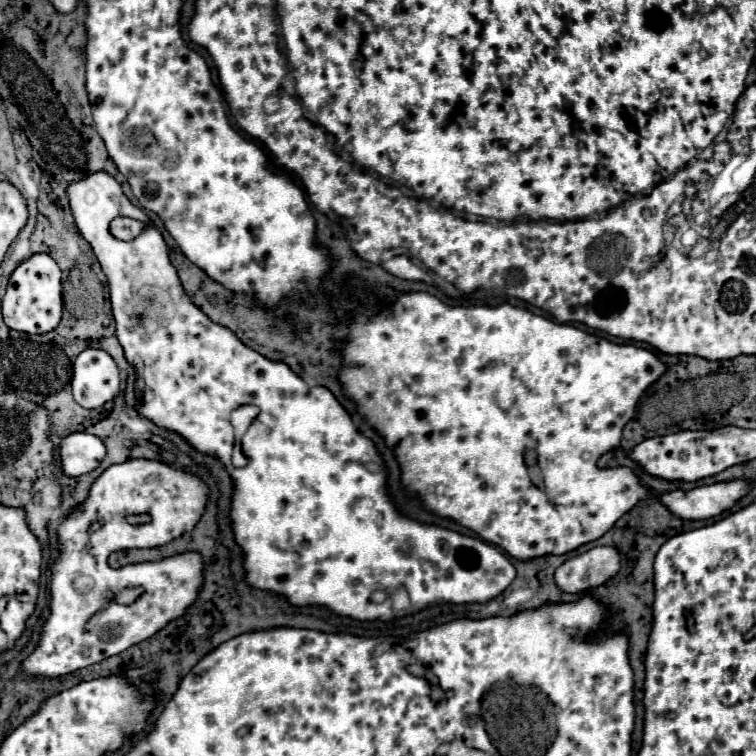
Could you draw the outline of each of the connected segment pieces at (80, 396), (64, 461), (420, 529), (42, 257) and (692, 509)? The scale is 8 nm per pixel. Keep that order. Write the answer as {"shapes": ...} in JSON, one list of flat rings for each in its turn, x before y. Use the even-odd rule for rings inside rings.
{"shapes":[[[88,347,72,366,72,394,82,408,98,408,120,390,120,374,112,356]],[[86,432,70,434,60,442,60,450,58,450,60,470,64,476,70,478,88,474,102,462,104,454,106,448,100,442,100,438]],[[90,172,86,174,84,178,76,180,76,182,70,182,68,188,66,188,66,194,68,194,68,200,70,200,70,208,72,208,72,214,74,214,74,220,76,220,76,228,78,232,82,234,82,238,92,246,100,266,102,266,102,272,106,274,106,280,108,280,108,290,110,290,110,302,112,302,112,314,114,314,114,320,116,320,116,336,118,336,118,342,120,346,124,348,124,356,128,360,130,366,134,366,138,378,142,378,142,396,140,400,136,402,136,410,140,416,152,420,158,428,164,428,164,430,170,430,170,432,176,432,180,434,184,440,188,440,188,444,192,448,196,448,198,452,202,454,208,454,208,456,214,456,218,458,226,472,230,474,232,478,232,484,234,484,234,492,232,492,232,502,230,502,230,522,232,522,232,530,234,530,234,540,236,544,242,548,242,554,244,554,244,570,246,570,246,582,250,582,250,586,254,586,256,590,264,590,264,592,270,592,270,594,276,594,276,596,282,596,286,598,292,606,324,606,330,610,332,616,346,616,346,618,352,618,352,620,380,620,380,606,370,602,370,594,381,588,381,586,388,586,388,580,390,584,398,584,399,586,404,585,404,588,408,590,410,594,410,600,414,602,416,608,424,610,432,604,440,604,440,602,450,602,450,604,482,604,482,602,488,602,492,598,496,598,498,594,502,594,508,584,514,580,514,566,512,562,494,546,486,544,484,540,478,540,478,538,470,538,470,536,464,536,460,532,452,532,452,530,446,530,446,528,438,528,438,526,430,526,430,524,418,524,414,520,408,520,404,516,400,516,386,492,386,470,382,466,382,460,372,444,370,438,366,438,364,434,360,434,352,422,352,418,348,416,348,412,340,406,340,402,334,398,334,394,322,386,314,386,310,388,300,376,296,376,286,364,282,362,272,362,264,356,260,356,258,352,254,352,252,348,244,346,234,332,230,332,228,328,212,322,200,308,196,308,190,298,184,294,182,290,182,284,178,280,178,274,174,270,174,266,170,264,170,258,168,258,168,250,166,250,166,244,164,244,164,238,162,234,154,228,154,226,148,226,140,236,136,236,134,240,130,242,124,242,124,240,118,240,110,234,110,222,118,216,130,216,130,218,136,218,136,220,142,220,142,222,148,222,148,216,132,206,132,202,124,196,120,184,106,172],[242,404,258,404,260,408,260,414,258,418,250,424,248,432,242,436,242,452,244,456,248,458,248,466,246,468,234,468,230,464,230,456,232,456,232,446,234,446,234,434,232,434,232,424,230,424,230,412]],[[34,254,24,260,10,276,2,298,2,316,6,326,26,334,42,334,54,330,62,316,62,284,60,268,48,254]],[[732,480,732,482,718,482,712,486,700,486,688,492,676,490,664,494,660,500,678,518,706,520,732,508,736,500,740,500,746,492,748,484,744,480]]]}

